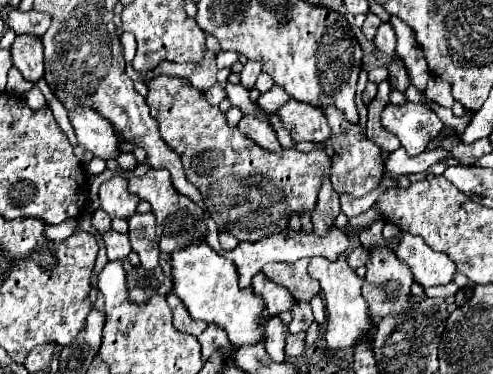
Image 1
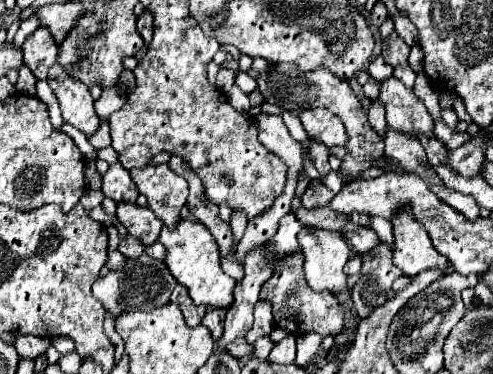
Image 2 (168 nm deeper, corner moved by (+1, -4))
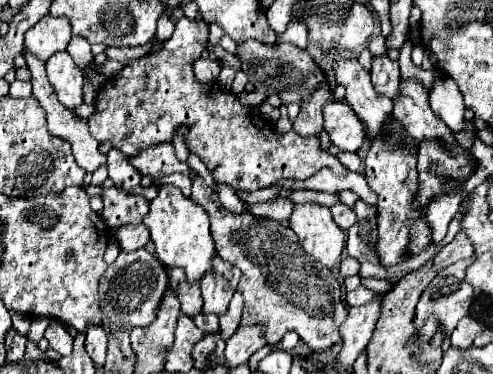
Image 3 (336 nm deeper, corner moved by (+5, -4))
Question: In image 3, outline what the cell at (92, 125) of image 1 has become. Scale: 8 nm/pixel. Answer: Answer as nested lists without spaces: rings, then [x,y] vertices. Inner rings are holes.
[[[57,52],[53,54],[47,62],[47,78],[59,96],[61,104],[67,108],[77,108],[83,104],[83,72],[81,68],[73,62],[69,52]]]

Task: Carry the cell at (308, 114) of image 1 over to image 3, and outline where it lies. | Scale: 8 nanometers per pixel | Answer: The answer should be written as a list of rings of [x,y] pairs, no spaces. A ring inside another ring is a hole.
[[[347,100],[325,104],[323,118],[325,118],[325,130],[329,132],[331,142],[339,150],[357,152],[363,146],[363,142],[367,140],[365,124],[353,112],[353,108]]]

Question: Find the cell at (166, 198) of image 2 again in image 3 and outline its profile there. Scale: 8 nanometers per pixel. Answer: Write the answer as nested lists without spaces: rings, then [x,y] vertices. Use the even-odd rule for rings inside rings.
[[[161,142],[141,150],[137,156],[131,158],[131,164],[143,176],[149,174],[153,180],[169,176],[171,172],[189,172],[189,166],[175,156],[175,148],[171,142]]]

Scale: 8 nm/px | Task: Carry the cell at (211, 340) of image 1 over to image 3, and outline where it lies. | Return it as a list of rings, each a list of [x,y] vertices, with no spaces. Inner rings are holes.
[[[217,254],[211,260],[211,272],[207,272],[201,278],[201,290],[203,290],[203,314],[221,314],[229,306],[229,300],[233,292],[237,290],[237,282],[241,278],[241,272],[231,266],[229,262],[221,260]]]

